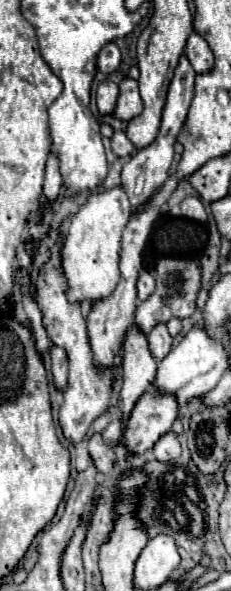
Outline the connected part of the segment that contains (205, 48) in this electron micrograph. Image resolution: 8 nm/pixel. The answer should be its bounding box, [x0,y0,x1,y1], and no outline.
[185,33,213,73]

